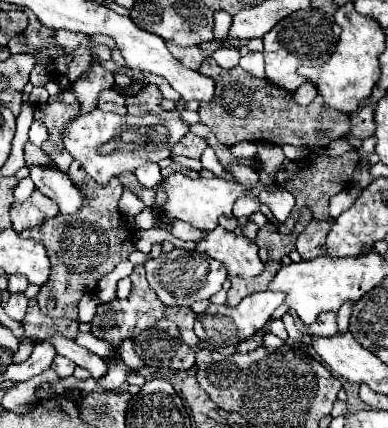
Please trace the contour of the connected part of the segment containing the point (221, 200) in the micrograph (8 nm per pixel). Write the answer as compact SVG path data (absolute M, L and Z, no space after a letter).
M173 173L167 181L159 185L167 193L167 203L163 207L163 219L171 225L175 219L187 221L195 229L201 231L211 231L219 225L219 217L231 217L233 215L233 205L239 197L247 193L247 189L239 181L227 181L223 177L211 177L211 179L191 179L183 173Z

